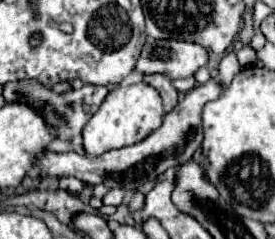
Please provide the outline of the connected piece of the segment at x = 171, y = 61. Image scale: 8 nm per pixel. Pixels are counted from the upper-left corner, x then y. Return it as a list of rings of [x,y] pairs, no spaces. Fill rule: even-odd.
[[[163,39],[155,41],[151,47],[145,47],[137,59],[135,69],[141,75],[161,73],[169,79],[191,77],[203,65],[207,65],[207,49],[197,43]]]

